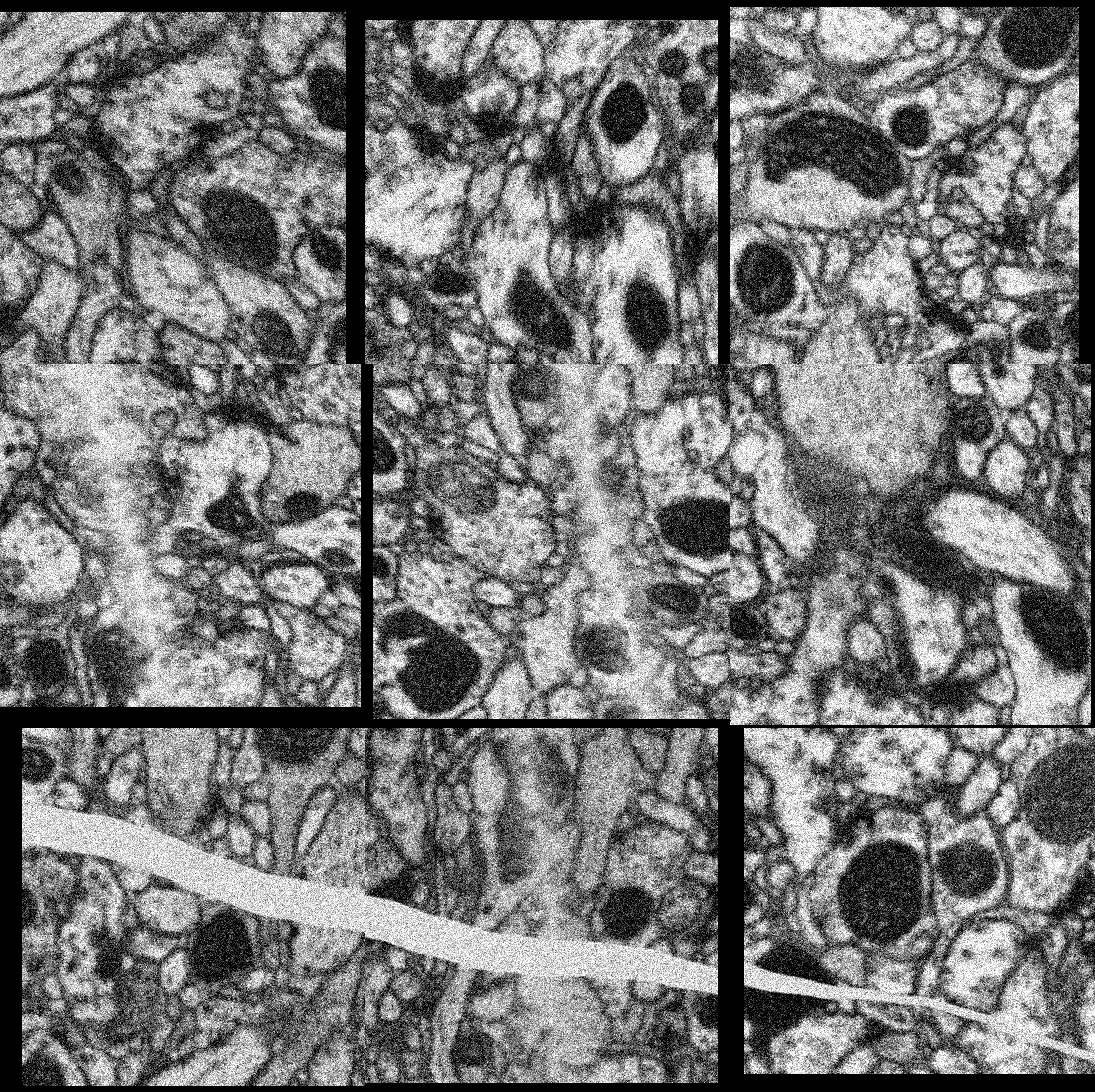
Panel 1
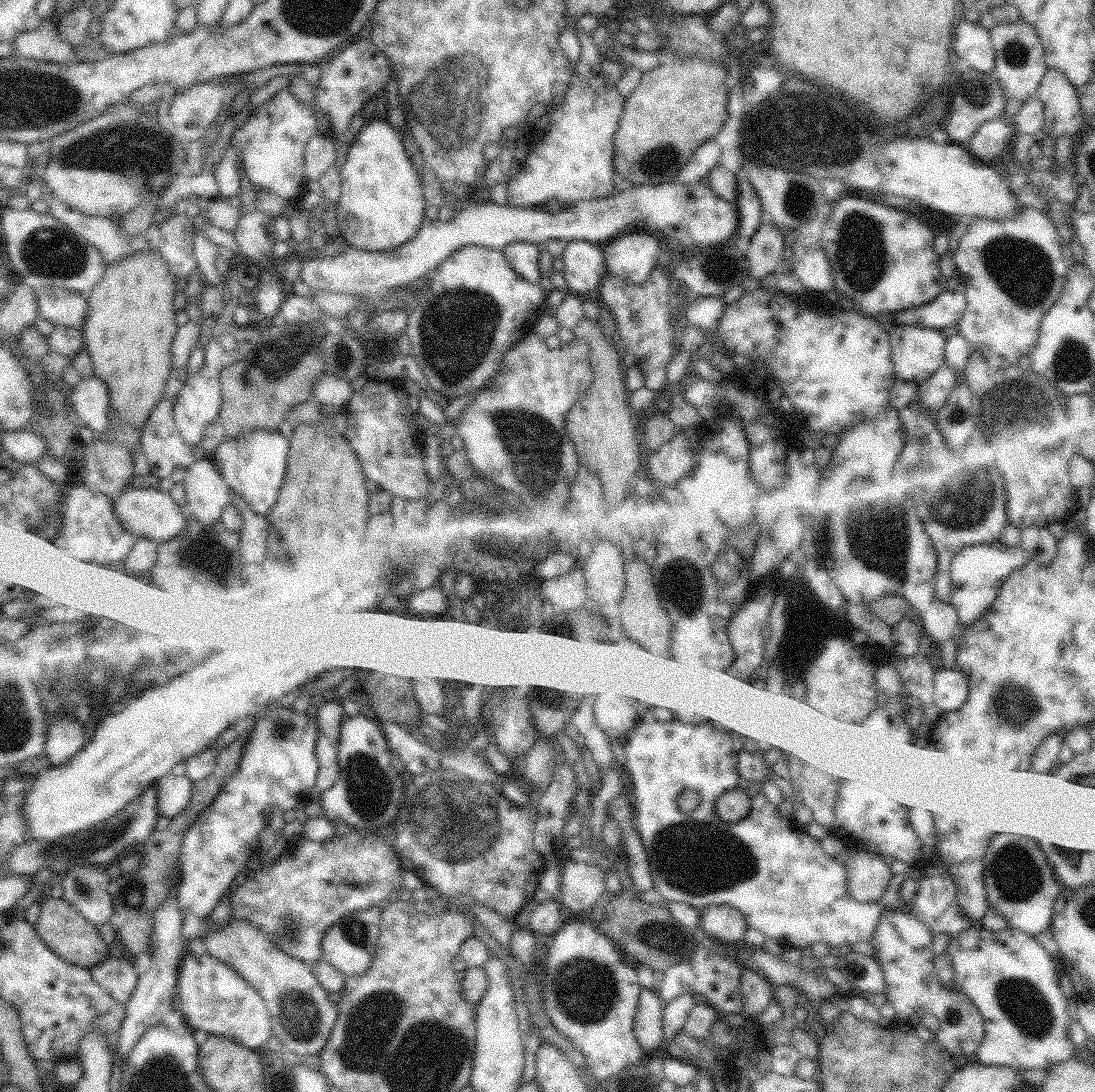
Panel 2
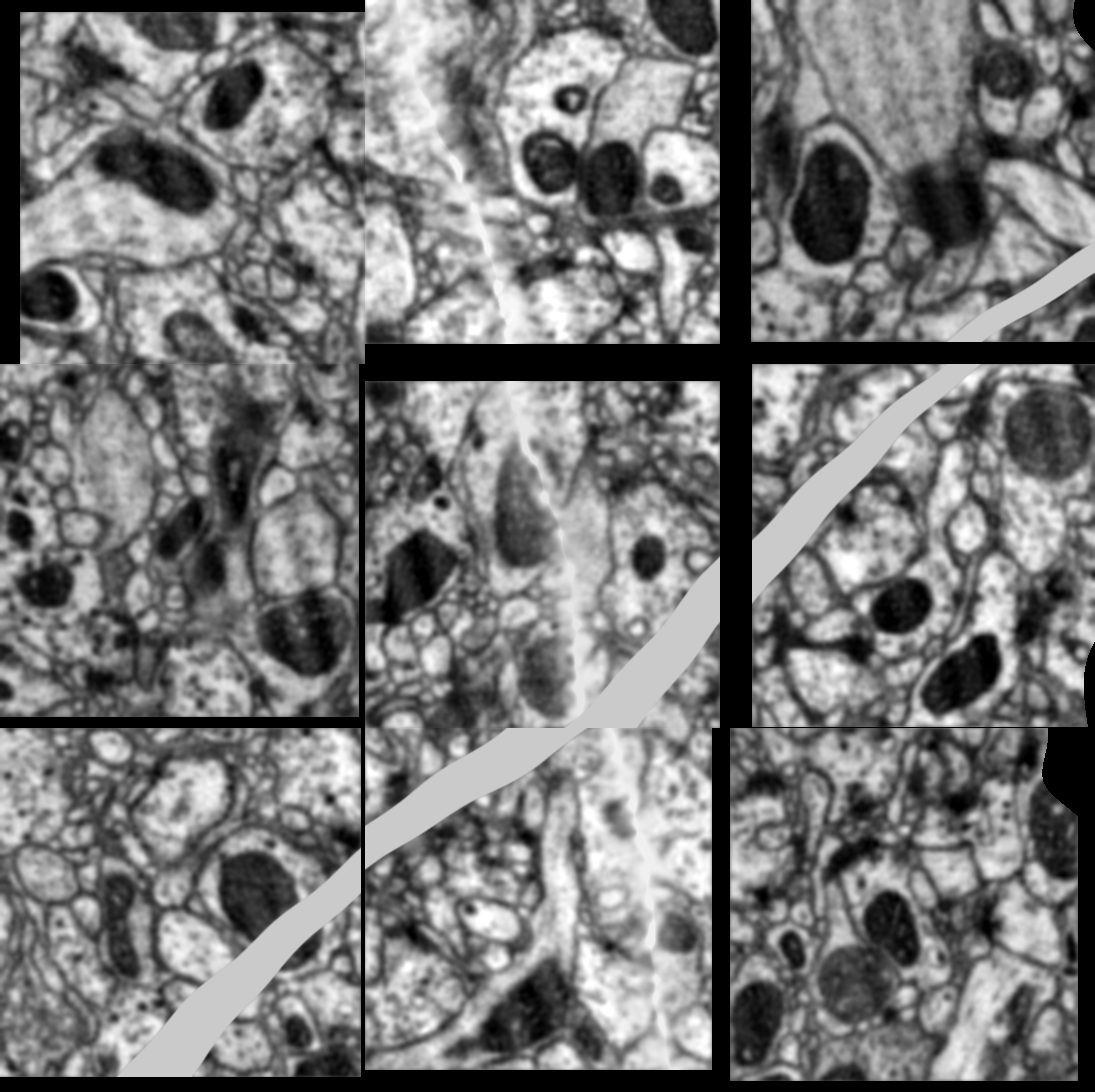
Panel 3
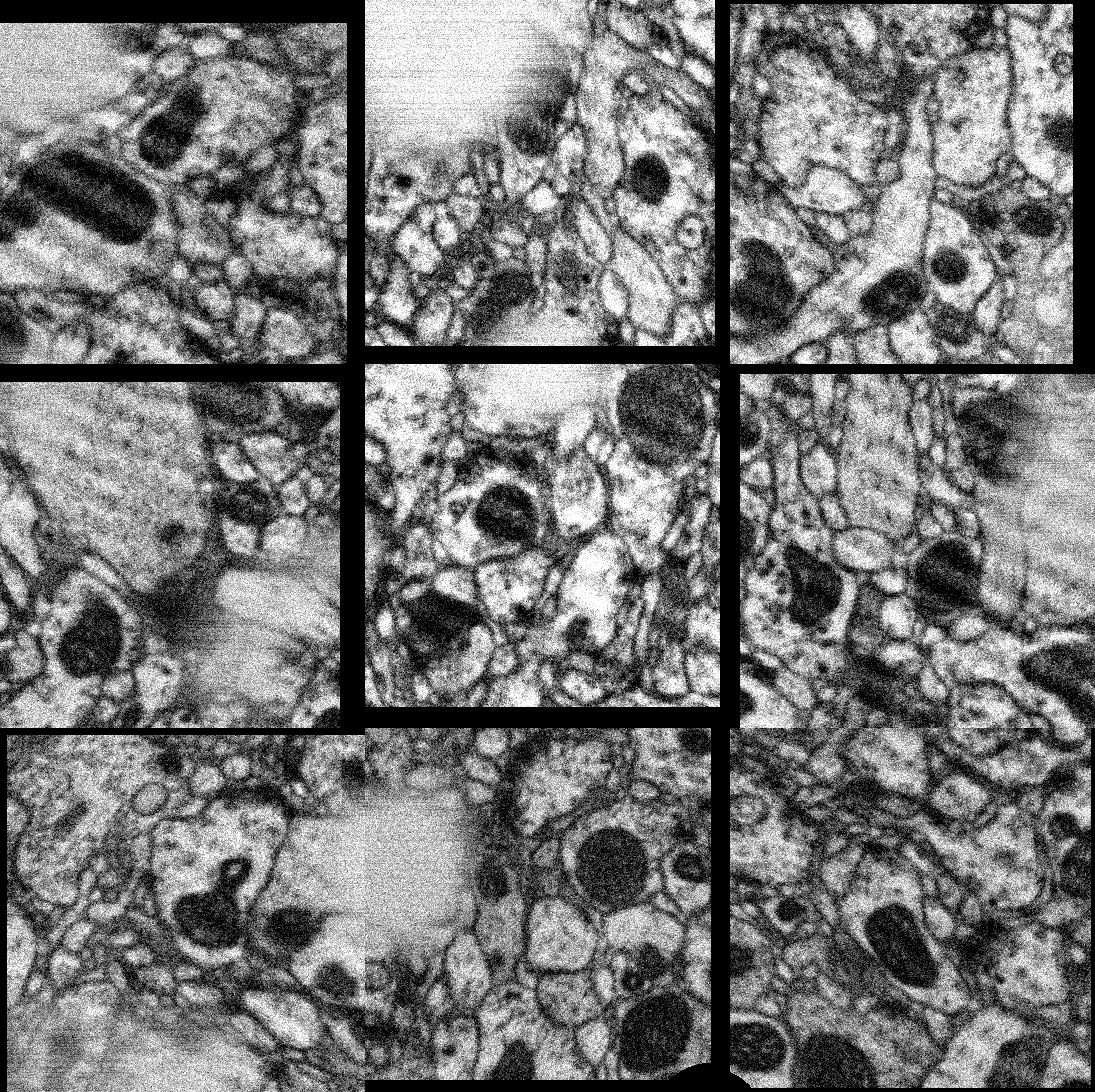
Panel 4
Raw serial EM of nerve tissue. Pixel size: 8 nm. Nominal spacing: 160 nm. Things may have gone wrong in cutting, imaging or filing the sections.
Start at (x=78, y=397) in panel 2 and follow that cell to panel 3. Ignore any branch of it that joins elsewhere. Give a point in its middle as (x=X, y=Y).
(x=52, y=463)

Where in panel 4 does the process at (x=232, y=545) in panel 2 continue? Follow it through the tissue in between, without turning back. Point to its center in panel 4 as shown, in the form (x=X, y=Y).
(x=943, y=573)

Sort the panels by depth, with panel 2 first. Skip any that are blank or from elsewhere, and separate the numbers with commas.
2, 1, 4, 3

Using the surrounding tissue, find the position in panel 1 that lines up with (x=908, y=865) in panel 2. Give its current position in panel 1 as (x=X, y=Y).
(x=528, y=141)

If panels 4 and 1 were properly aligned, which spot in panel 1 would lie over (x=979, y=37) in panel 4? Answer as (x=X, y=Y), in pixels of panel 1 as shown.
(x=612, y=450)

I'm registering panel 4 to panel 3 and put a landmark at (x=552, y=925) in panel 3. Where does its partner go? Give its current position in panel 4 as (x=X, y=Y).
(x=911, y=201)

